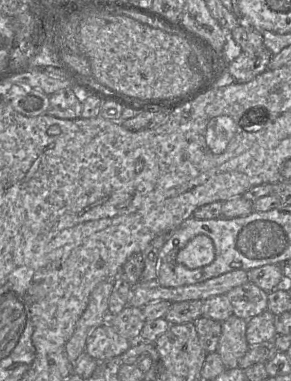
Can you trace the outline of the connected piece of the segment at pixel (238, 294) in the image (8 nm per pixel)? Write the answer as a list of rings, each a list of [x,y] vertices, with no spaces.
[[[251,282],[237,286],[225,294],[233,315],[249,320],[267,310],[268,293]]]

